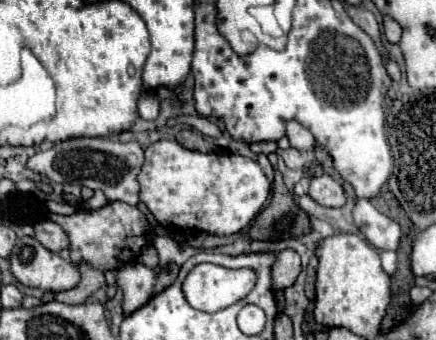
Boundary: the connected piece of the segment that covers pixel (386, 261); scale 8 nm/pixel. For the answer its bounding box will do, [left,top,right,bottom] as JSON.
[381,252,397,274]

